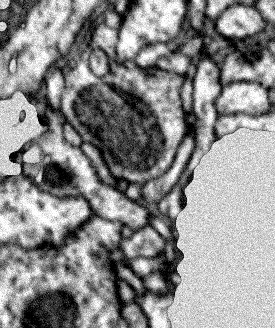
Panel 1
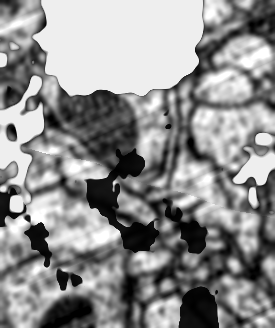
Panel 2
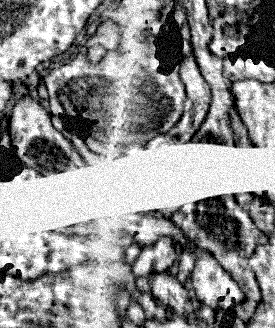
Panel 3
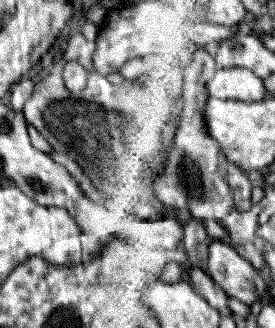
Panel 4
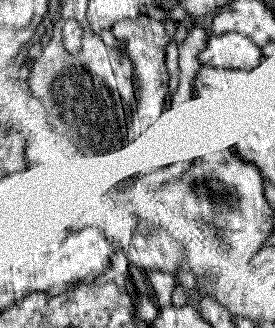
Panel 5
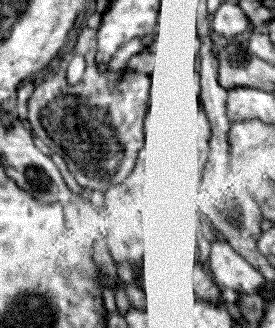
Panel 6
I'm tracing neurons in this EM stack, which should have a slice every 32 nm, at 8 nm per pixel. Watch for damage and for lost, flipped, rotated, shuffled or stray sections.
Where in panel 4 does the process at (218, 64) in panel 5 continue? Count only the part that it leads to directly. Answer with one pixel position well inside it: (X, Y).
(237, 84)

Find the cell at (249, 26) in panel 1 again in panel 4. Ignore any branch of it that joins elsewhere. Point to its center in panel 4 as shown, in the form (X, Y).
(226, 9)

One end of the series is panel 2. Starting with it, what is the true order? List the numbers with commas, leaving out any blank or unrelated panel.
2, 5, 4, 1, 6, 3

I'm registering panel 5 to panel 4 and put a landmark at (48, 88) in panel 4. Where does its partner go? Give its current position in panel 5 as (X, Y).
(52, 56)

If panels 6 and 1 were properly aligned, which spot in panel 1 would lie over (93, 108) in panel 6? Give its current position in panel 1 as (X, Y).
(128, 94)

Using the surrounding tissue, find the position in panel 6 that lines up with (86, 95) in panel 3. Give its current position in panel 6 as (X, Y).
(65, 116)

